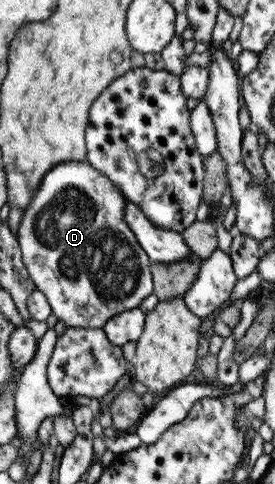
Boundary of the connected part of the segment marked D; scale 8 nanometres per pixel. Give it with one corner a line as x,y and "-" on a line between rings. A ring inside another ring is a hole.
87,160
81,162
65,161
57,164
57,166
54,166
45,174
29,203
28,209
25,209
22,213
22,219
19,223
19,228
17,228
16,237
22,252
23,265
27,269
31,280
35,283
36,289
45,294
47,302
49,302
52,308
52,313
57,316
59,321
64,322
67,327
102,328
109,318
113,318
113,315
139,307
143,299
154,292
152,272
150,269
152,262
146,252
141,248
133,231
125,222
124,212
126,202
127,198
124,198
123,193
113,182
102,172
95,170

